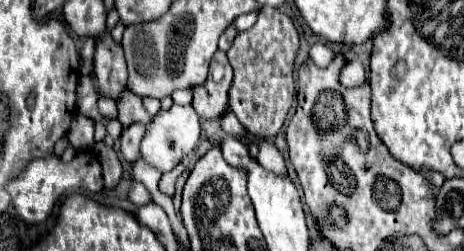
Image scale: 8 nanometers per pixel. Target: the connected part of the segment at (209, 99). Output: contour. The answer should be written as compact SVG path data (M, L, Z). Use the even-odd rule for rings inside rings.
M216 52L210 62L208 80L204 86L192 88L192 106L206 120L220 118L228 110L228 92L232 86L232 66L224 52Z

